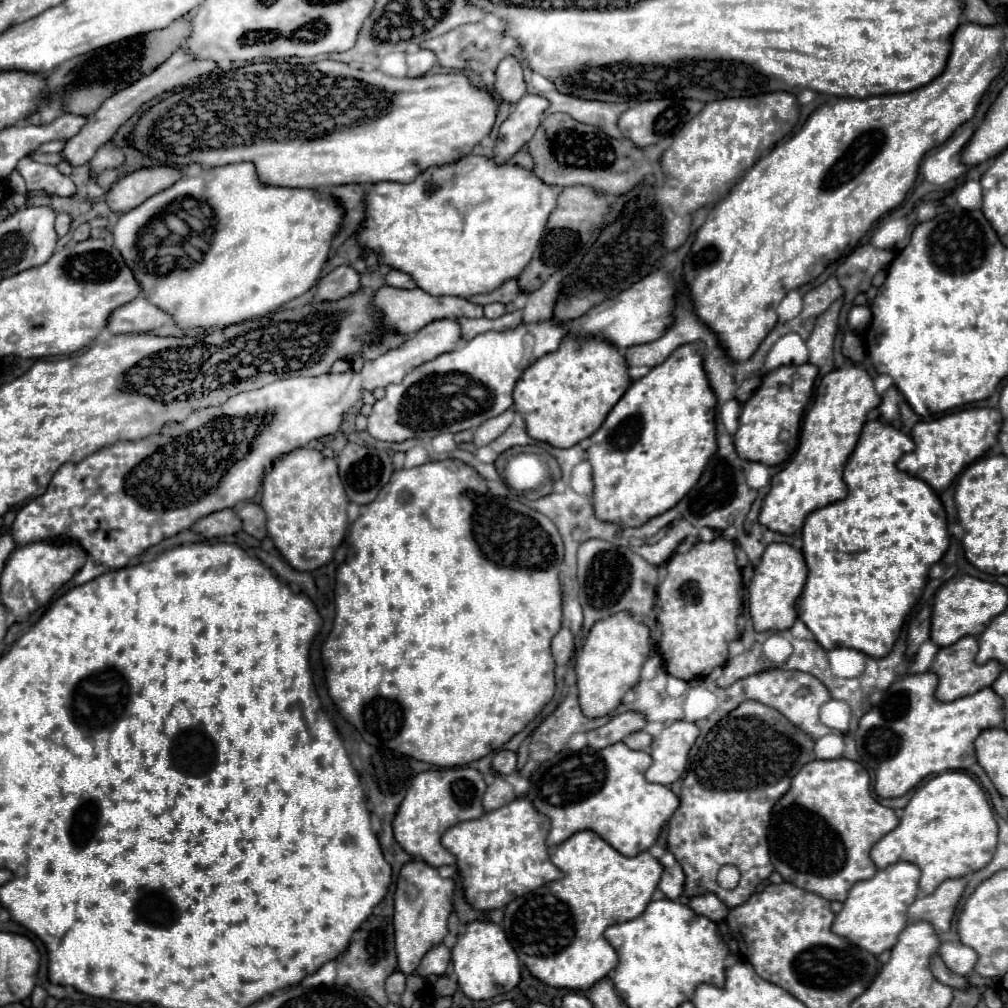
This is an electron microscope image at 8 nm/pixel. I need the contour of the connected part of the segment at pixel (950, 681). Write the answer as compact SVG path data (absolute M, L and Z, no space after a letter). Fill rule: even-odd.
M968 635L962 637L958 643L950 645L950 647L942 647L930 667L932 673L938 675L938 689L936 689L936 699L938 701L954 701L958 697L966 697L966 695L974 695L976 691L990 687L994 683L994 679L998 679L1002 665L998 661L988 661L984 665L976 665L974 657L978 653L978 641L976 637Z

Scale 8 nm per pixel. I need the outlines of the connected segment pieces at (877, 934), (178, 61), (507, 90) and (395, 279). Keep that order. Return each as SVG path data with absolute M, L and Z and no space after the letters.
M900 861L886 869L880 869L872 879L854 883L848 899L844 901L842 911L836 915L832 931L874 955L892 949L898 941L900 931L908 925L908 907L918 895L918 881L918 867L914 863Z
M178 47L178 51L174 51L174 55L170 55L170 59L166 59L166 63L162 63L162 67L158 67L154 73L138 79L136 83L132 83L130 87L114 93L110 99L106 99L106 103L102 103L102 107L94 113L94 115L88 115L86 117L86 125L78 131L78 135L70 137L70 141L64 143L64 149L62 149L62 159L68 161L72 167L76 165L84 165L88 163L94 153L98 151L98 147L102 147L106 141L110 141L110 137L114 135L114 131L124 123L128 121L144 103L156 99L158 95L166 93L166 91L174 91L178 87L186 87L186 85L192 85L198 77L202 75L208 75L216 69L216 61L212 59L198 59L194 55L190 55L186 51L186 47Z
M506 57L500 61L500 67L496 69L496 81L494 87L502 101L514 105L518 99L526 95L526 83L522 77L522 67L514 57Z
M394 269L386 275L386 285L398 287L398 289L414 289L416 287L416 283L410 275L406 275L402 271L394 271Z

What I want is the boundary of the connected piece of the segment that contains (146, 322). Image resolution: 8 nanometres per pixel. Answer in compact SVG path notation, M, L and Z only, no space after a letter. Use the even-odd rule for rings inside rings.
M138 297L130 303L118 307L118 311L112 311L106 329L114 335L120 333L144 333L158 329L162 325L170 323L170 315L152 305L148 299Z

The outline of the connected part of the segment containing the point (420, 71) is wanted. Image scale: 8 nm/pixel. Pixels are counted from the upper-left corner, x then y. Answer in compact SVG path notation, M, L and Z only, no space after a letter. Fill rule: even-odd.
M420 49L414 55L406 55L408 77L422 77L436 65L436 55L428 49Z

